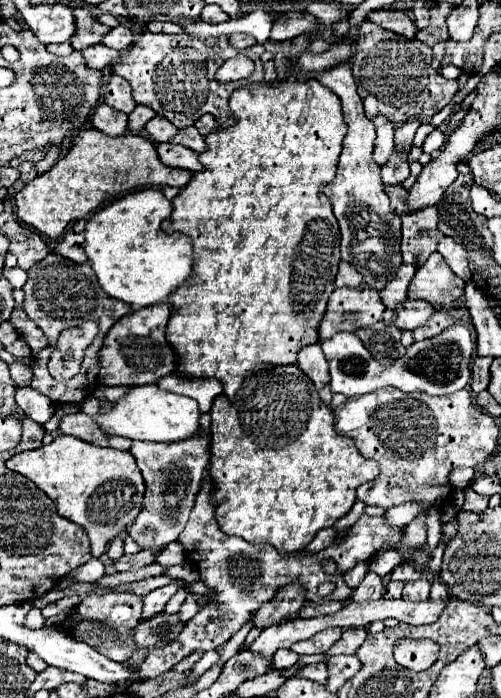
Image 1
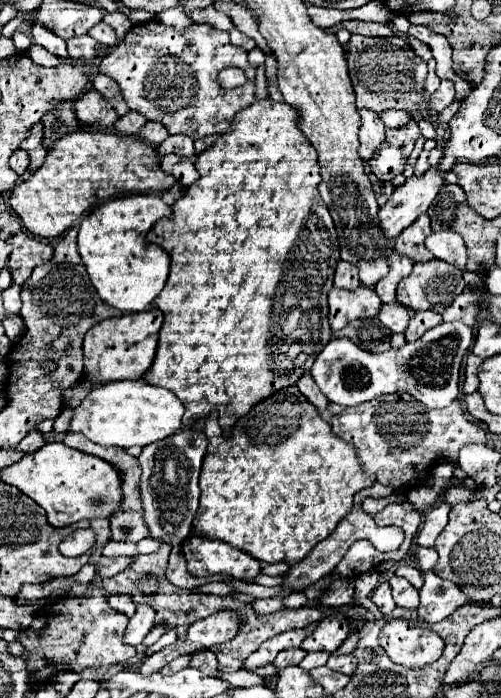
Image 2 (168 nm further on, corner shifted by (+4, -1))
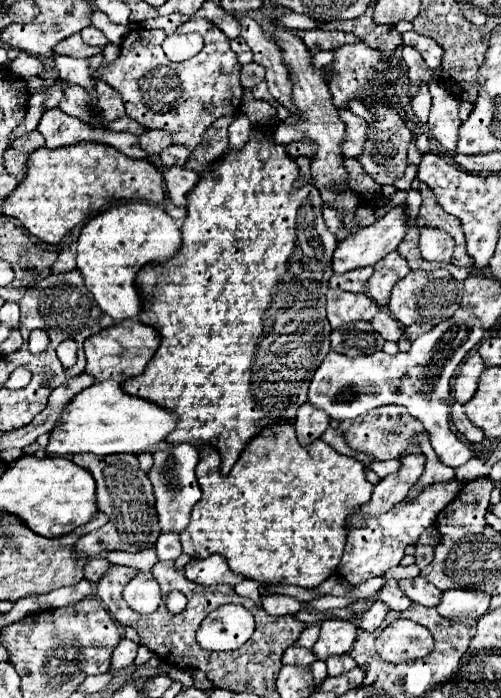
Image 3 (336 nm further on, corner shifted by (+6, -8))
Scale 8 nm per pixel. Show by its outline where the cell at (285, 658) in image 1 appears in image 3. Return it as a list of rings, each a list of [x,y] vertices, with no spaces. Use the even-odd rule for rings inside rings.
[[[298,646],[286,648],[286,652],[282,656],[282,664],[292,664],[292,666],[308,666],[314,660],[316,660],[316,656],[312,656],[312,650],[298,648]]]

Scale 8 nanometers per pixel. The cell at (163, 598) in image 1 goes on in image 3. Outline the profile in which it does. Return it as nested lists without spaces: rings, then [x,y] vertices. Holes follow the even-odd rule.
[[[122,638],[112,654],[112,670],[118,670],[118,668],[124,668],[128,664],[134,662],[136,658],[136,650],[138,650],[138,644],[128,640],[128,638]]]

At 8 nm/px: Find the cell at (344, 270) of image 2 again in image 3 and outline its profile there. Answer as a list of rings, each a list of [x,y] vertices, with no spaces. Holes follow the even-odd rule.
[[[356,268],[344,274],[334,274],[330,278],[330,288],[340,288],[346,292],[364,292],[364,286],[368,282],[368,278],[372,276],[372,268]]]

